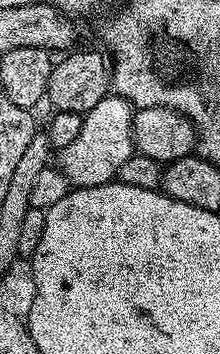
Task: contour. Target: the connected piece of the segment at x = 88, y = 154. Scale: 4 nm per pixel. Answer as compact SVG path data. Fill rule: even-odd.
M116 94L101 98L101 102L97 102L97 106L85 114L81 134L77 134L69 146L61 149L61 167L75 188L109 184L118 177L121 166L125 166L125 162L129 162L129 158L136 153L133 138L135 115L132 103Z

